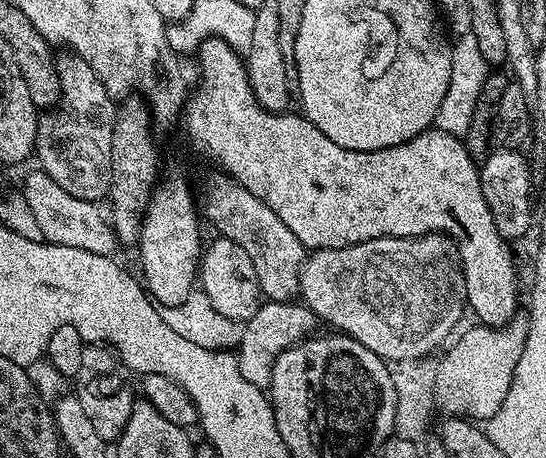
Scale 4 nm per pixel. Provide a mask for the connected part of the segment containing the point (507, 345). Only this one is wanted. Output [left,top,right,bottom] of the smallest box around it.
[433,311,530,419]

